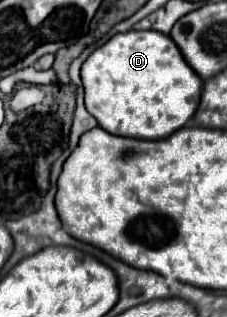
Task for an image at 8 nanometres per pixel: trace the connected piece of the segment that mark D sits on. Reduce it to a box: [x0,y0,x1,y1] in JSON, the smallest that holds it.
[82,30,204,140]

